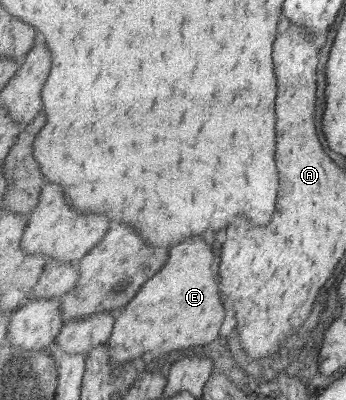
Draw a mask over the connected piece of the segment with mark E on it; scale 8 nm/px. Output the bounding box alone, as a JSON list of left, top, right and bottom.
[108,237,225,375]

